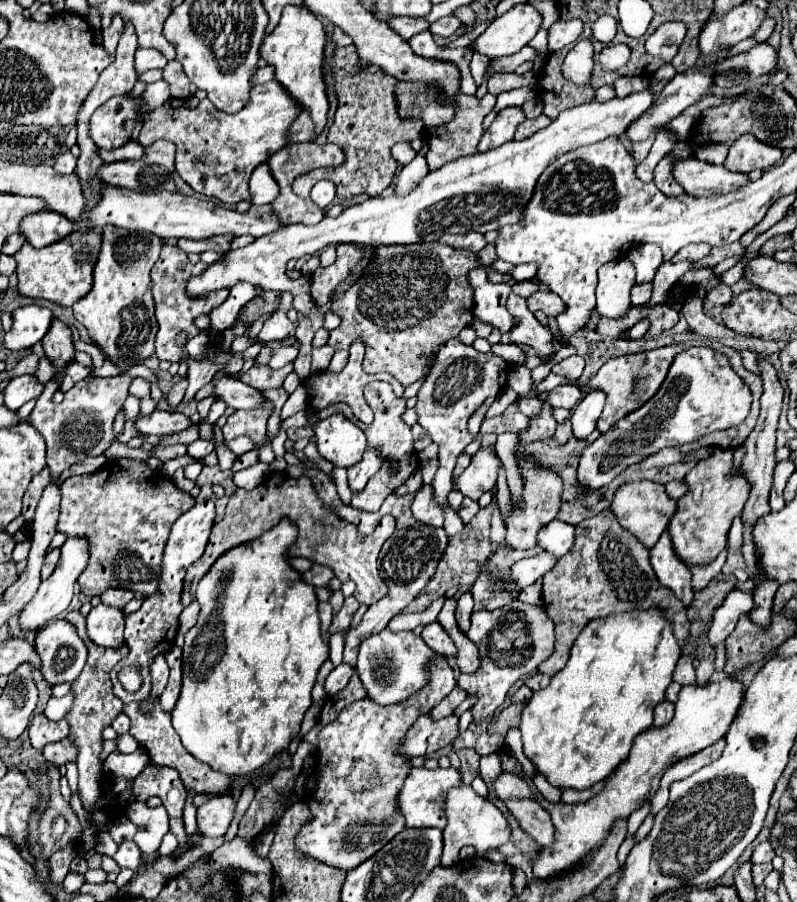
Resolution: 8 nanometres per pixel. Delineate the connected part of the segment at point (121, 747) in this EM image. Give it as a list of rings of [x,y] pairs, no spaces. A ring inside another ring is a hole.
[[[129,732],[118,735],[116,741],[116,750],[118,750],[120,753],[130,754],[137,750],[137,741],[129,734]]]

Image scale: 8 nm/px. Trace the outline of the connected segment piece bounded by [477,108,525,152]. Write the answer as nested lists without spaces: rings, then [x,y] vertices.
[[[503,108],[497,118],[493,120],[493,124],[487,128],[487,132],[483,134],[477,152],[485,152],[489,148],[497,148],[509,140],[513,140],[517,126],[525,120],[525,114],[521,108]]]

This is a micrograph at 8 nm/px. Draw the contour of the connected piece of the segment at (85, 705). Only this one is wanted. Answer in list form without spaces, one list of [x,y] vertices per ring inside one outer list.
[[[73,610],[65,616],[67,622],[73,622],[73,626],[77,628],[77,634],[79,638],[85,642],[87,650],[89,650],[89,658],[87,658],[87,664],[85,664],[85,670],[83,674],[77,676],[77,680],[71,684],[71,692],[75,696],[73,700],[73,706],[71,710],[65,714],[65,720],[71,724],[71,736],[73,740],[77,742],[77,768],[79,768],[79,792],[81,792],[81,800],[83,800],[83,806],[89,814],[93,814],[93,804],[95,800],[101,796],[101,790],[99,790],[99,784],[97,784],[97,776],[99,772],[103,770],[103,764],[99,760],[99,752],[101,752],[101,744],[103,744],[103,738],[101,738],[101,732],[105,726],[109,726],[113,722],[113,718],[123,710],[123,704],[121,700],[113,694],[113,686],[111,686],[111,678],[109,678],[109,672],[111,668],[123,658],[127,656],[129,648],[127,646],[119,646],[119,648],[103,648],[103,646],[97,646],[89,640],[87,632],[85,632],[85,616],[79,612],[79,610]]]

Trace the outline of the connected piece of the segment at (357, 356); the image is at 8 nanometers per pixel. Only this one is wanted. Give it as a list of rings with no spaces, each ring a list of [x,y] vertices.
[[[357,338],[351,348],[349,348],[349,360],[345,364],[345,368],[341,372],[329,372],[329,370],[323,370],[323,372],[315,372],[311,374],[307,380],[305,380],[305,390],[307,390],[307,396],[309,396],[309,406],[315,410],[315,412],[321,412],[325,410],[327,406],[331,404],[349,404],[351,410],[353,410],[353,416],[363,422],[363,424],[371,424],[373,418],[371,418],[371,408],[365,408],[365,400],[363,400],[363,386],[371,380],[383,380],[383,382],[389,382],[393,386],[393,392],[395,396],[403,396],[403,386],[389,374],[365,374],[363,372],[363,354],[365,354],[365,348],[363,348],[363,340]]]

